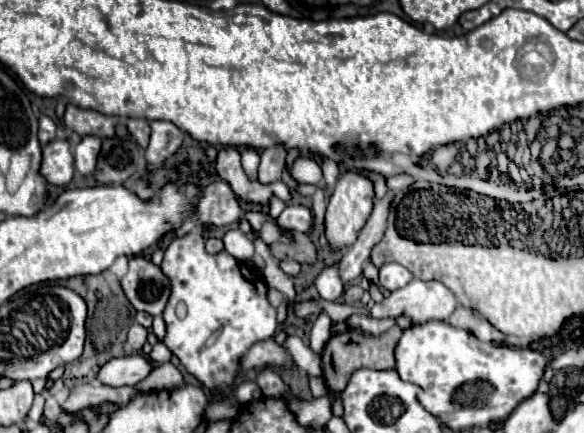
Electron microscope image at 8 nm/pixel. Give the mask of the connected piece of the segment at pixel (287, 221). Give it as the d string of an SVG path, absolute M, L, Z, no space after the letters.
M288 205L278 217L278 223L288 231L296 229L306 233L312 225L312 209L306 205Z

